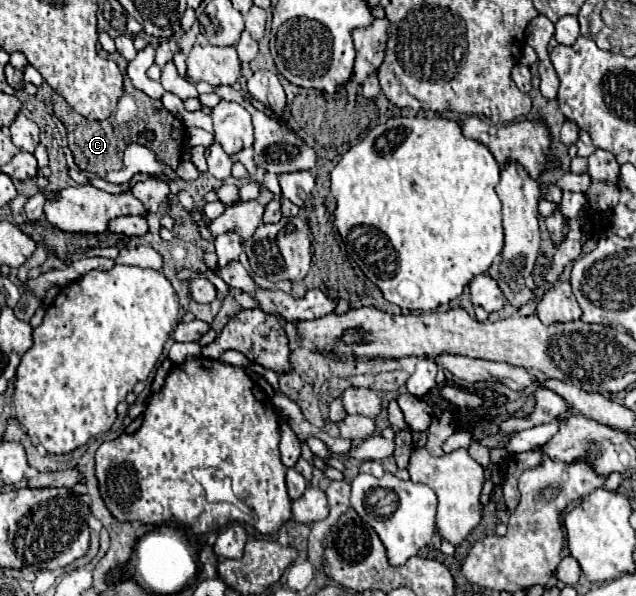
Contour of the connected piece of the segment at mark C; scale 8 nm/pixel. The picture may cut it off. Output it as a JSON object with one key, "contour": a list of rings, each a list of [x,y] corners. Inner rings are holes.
{"contour":[[[101,49],[98,54],[105,59],[112,59],[115,61],[123,74],[124,82],[124,97],[121,97],[118,101],[115,112],[106,121],[98,121],[98,123],[90,123],[88,119],[84,119],[80,113],[76,113],[64,97],[60,97],[58,93],[52,93],[52,111],[54,115],[64,123],[68,136],[68,146],[72,155],[74,155],[74,161],[80,169],[84,171],[90,171],[90,173],[96,173],[100,177],[104,177],[108,171],[116,171],[116,169],[122,169],[122,155],[120,151],[124,151],[126,143],[128,141],[146,141],[144,133],[152,133],[152,143],[150,143],[150,149],[156,153],[158,159],[166,161],[166,164],[170,167],[178,167],[180,163],[180,145],[184,149],[184,125],[172,115],[168,113],[160,101],[156,99],[150,99],[144,91],[136,89],[132,85],[132,81],[128,79],[126,75],[126,68],[128,67],[128,61],[121,56],[118,52],[109,54]],[[176,129],[176,133],[174,133]],[[174,141],[180,141],[180,145],[174,145]],[[172,155],[172,159],[170,159]]]}

